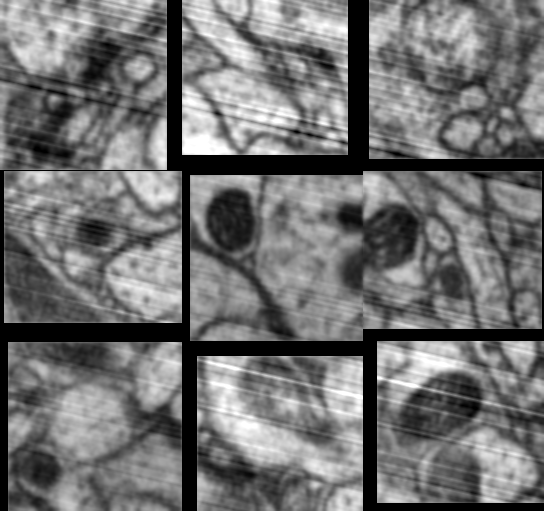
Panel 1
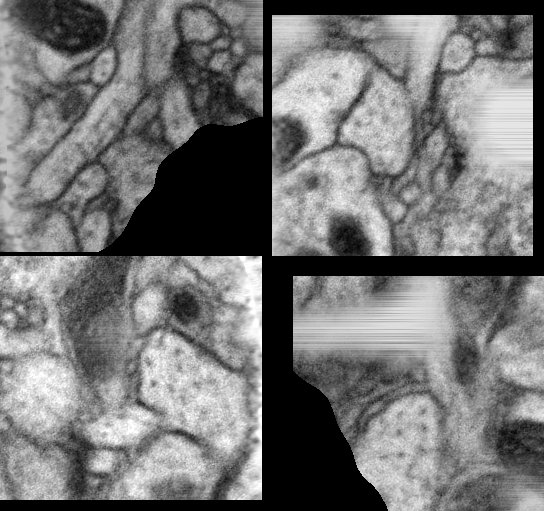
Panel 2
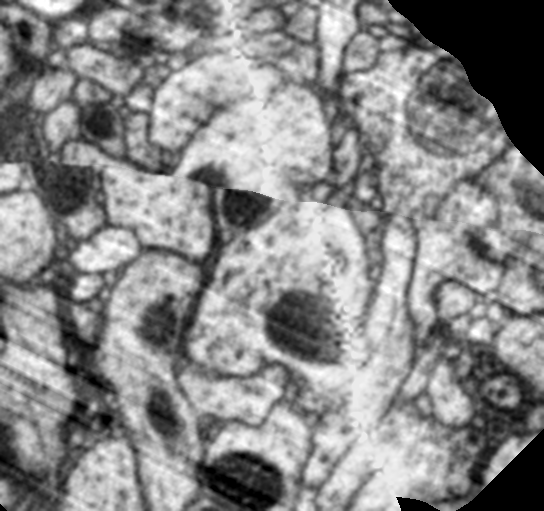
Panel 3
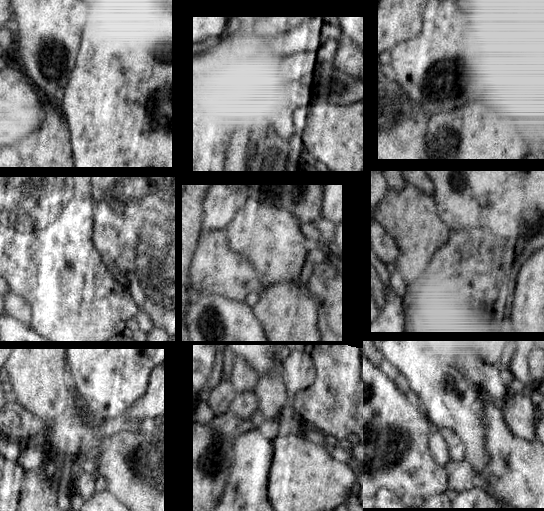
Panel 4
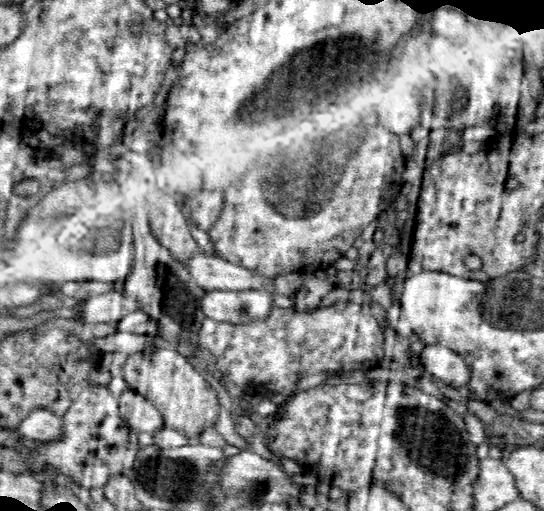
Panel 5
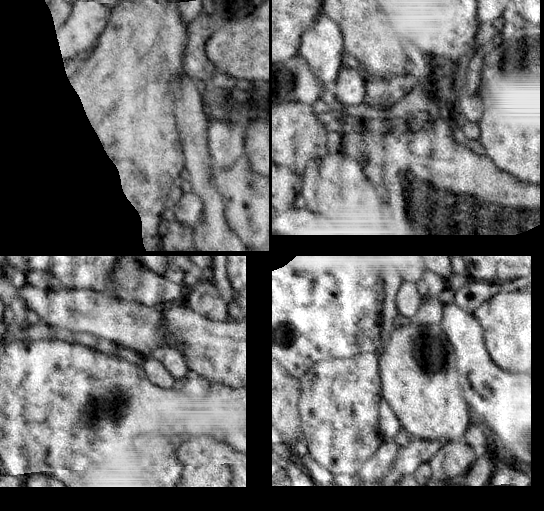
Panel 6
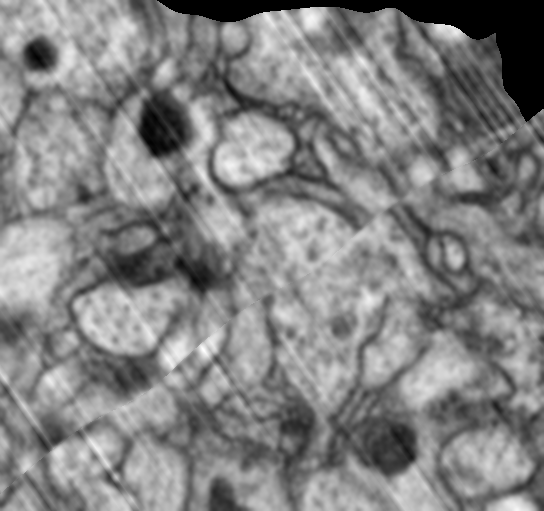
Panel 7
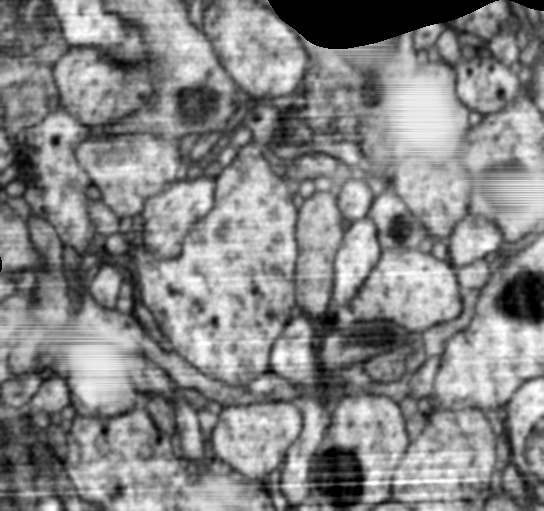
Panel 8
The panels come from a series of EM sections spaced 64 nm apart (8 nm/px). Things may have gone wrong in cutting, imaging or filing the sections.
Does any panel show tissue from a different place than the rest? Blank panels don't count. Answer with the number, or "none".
5

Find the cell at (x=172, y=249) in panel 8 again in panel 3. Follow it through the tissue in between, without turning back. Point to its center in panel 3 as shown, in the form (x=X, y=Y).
(x=247, y=401)

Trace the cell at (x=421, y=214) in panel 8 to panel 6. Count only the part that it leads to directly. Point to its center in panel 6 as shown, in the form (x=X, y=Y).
(x=287, y=134)

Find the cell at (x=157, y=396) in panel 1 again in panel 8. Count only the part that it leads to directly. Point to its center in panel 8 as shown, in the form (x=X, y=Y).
(x=357, y=252)

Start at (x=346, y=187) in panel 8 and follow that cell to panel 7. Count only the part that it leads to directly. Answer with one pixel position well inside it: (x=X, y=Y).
(x=214, y=385)

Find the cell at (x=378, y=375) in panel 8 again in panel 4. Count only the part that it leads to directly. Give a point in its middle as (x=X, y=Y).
(x=349, y=59)

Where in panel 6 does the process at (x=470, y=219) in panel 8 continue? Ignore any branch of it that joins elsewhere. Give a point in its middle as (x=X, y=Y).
(x=226, y=141)

